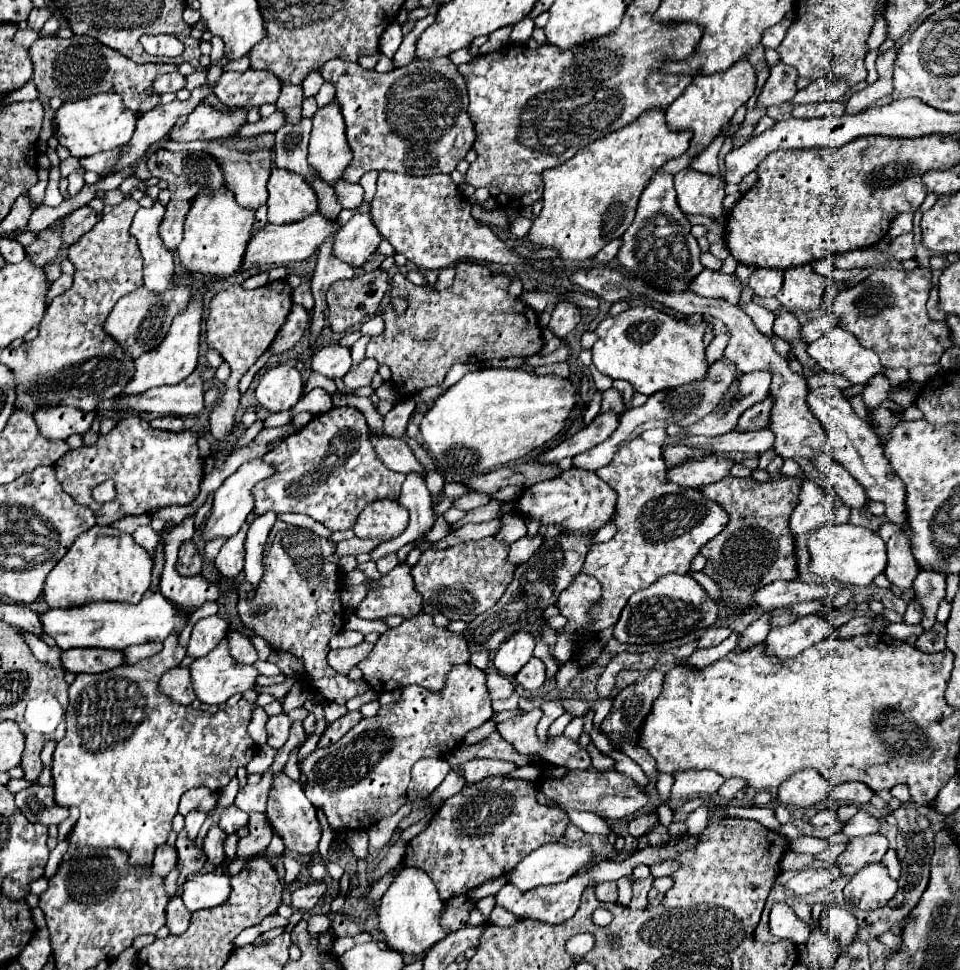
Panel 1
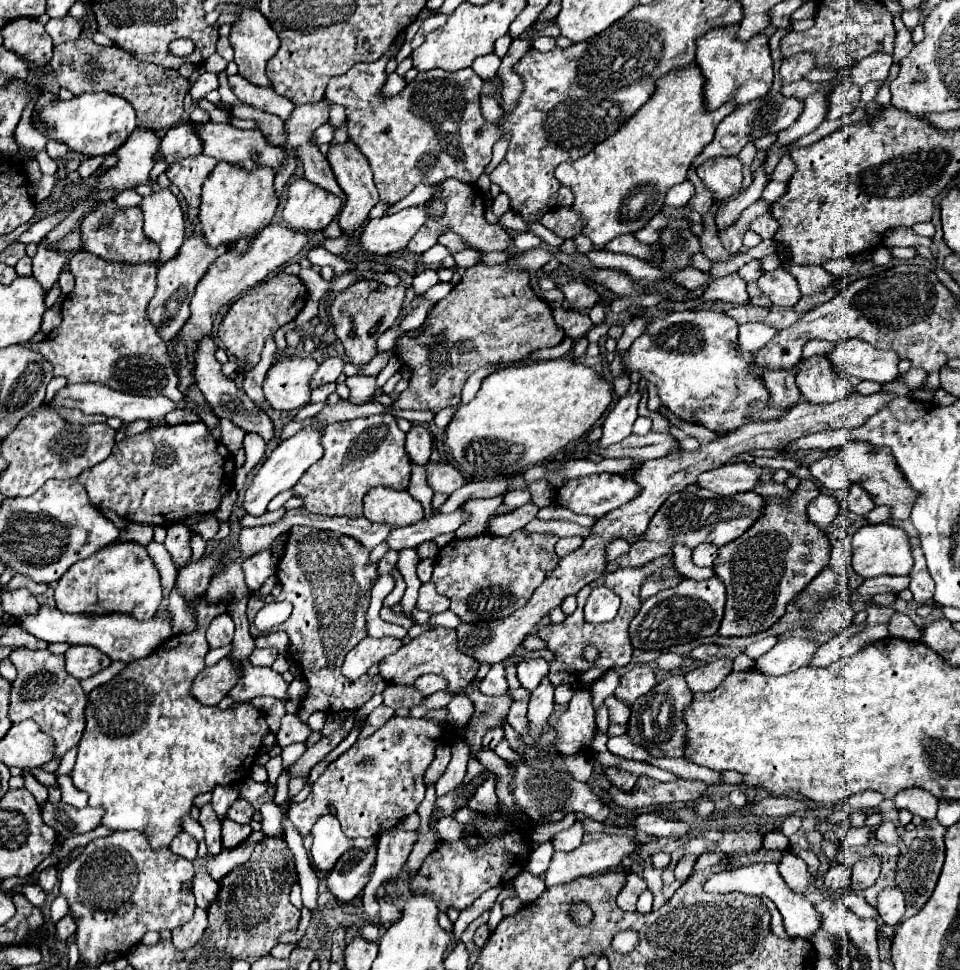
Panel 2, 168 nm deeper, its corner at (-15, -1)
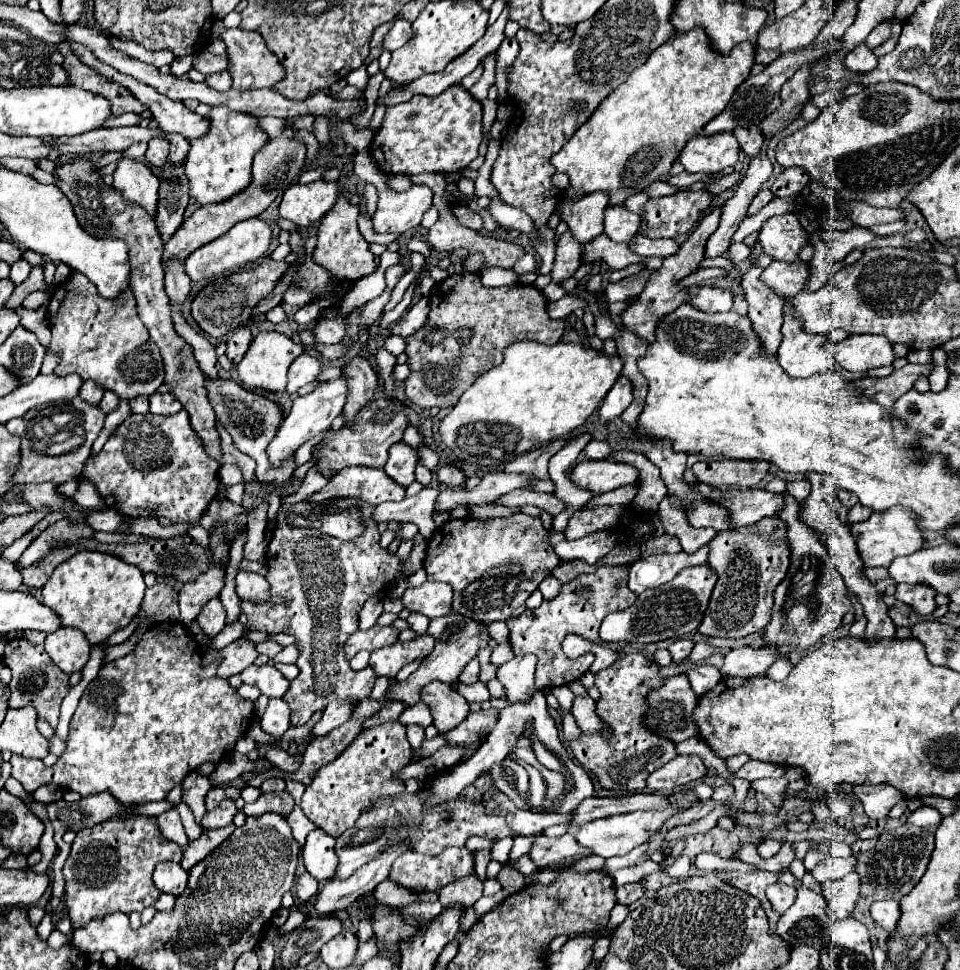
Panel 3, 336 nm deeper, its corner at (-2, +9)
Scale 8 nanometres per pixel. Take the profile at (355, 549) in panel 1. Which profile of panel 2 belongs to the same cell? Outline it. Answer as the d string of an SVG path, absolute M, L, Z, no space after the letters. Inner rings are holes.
M458 508L452 514L438 514L432 518L424 518L412 526L404 526L404 528L396 528L390 536L388 536L388 544L394 550L404 550L404 548L412 548L418 546L422 542L432 540L438 534L444 532L456 532L466 520L470 518L470 514L466 514L462 508Z

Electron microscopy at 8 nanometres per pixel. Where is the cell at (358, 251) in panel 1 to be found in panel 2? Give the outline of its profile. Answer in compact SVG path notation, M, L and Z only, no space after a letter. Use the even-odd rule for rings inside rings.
M412 206L396 214L372 218L360 236L360 248L372 256L388 256L408 246L426 220L424 206Z

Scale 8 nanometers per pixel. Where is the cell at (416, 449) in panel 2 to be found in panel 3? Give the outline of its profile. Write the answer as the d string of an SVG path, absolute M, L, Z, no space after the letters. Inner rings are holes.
M397 442L389 450L389 460L385 464L387 476L391 476L397 484L409 486L415 480L415 466L417 466L417 452L407 442Z

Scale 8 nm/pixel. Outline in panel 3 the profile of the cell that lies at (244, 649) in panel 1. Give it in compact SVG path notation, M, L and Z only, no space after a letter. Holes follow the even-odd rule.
M265 640L265 642L255 644L255 650L257 650L259 654L267 654L269 658L273 658L277 652L281 652L281 648L283 648L283 646L279 646L279 644L271 642L271 640Z

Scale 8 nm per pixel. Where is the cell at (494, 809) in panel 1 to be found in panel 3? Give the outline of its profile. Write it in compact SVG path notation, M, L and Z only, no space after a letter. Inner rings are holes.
M443 848L441 854L431 856L431 858L419 858L419 860L417 860L417 856L421 856L421 854L417 854L415 850L399 856L395 860L395 866L391 868L391 874L389 874L389 878L393 882L405 886L411 892L437 892L443 886L447 886L459 878L475 874L473 852L469 852L467 848Z

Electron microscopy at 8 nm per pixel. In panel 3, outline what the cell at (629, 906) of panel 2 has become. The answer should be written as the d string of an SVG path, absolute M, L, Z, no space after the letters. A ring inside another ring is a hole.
M637 882L615 888L616 900L619 904L633 904L635 900L641 898L641 894L643 894L643 890L641 890L641 886Z

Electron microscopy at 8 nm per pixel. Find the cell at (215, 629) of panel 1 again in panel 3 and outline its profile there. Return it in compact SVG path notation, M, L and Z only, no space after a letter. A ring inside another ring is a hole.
M219 598L209 600L197 616L197 624L205 636L217 636L225 628L225 608Z

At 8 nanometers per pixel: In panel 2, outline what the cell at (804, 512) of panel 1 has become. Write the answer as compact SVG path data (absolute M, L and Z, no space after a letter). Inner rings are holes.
M828 494L816 496L816 498L808 504L808 508L806 508L808 520L810 520L812 524L816 524L818 528L824 528L826 524L830 524L830 522L836 518L838 512L840 512L840 506L838 506L836 498L834 498L834 496L828 496Z

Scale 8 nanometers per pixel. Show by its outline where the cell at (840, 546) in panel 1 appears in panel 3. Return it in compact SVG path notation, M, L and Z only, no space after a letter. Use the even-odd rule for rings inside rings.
M899 506L885 510L885 512L875 512L869 516L869 520L851 524L849 530L857 542L857 550L859 550L859 556L863 560L863 566L887 568L893 562L893 558L913 554L915 550L921 548L921 542L923 542L923 536L915 524L915 514L911 514L909 510L903 510Z

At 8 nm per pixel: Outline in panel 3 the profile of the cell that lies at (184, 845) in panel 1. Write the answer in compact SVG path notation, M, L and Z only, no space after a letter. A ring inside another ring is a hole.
M191 772L185 780L183 780L183 802L191 808L195 822L199 824L201 818L205 816L207 808L205 808L205 794L211 788L211 784L207 782L205 776L199 776L197 772Z

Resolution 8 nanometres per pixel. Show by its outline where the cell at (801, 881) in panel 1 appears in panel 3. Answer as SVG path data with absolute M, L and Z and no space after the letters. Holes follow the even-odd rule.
M847 856L847 858L825 858L823 862L819 862L811 874L817 882L829 882L829 880L837 880L837 878L843 878L845 874L849 874L851 870L855 870L855 864L857 860L853 856Z

